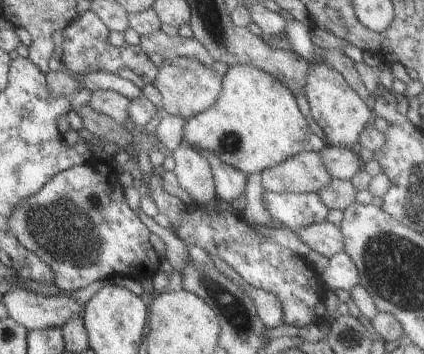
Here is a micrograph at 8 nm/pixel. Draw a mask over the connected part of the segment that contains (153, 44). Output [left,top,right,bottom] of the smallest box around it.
[141,29,214,68]

